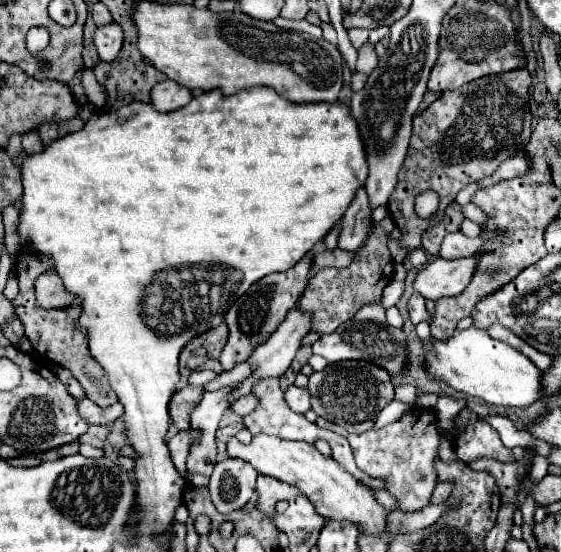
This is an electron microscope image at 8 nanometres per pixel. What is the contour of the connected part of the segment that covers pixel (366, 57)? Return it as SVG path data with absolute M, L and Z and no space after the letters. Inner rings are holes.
M365 43L359 49L359 59L357 59L357 69L363 69L363 73L371 73L377 67L377 53L375 53L375 45L373 43Z

